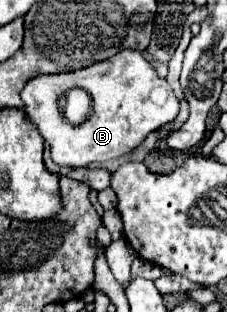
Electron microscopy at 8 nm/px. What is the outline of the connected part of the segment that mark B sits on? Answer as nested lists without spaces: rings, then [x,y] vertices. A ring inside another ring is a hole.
[[[122,50],[118,56],[92,64],[90,68],[34,76],[24,86],[22,100],[28,122],[32,122],[40,136],[50,144],[54,150],[54,162],[60,166],[86,168],[94,162],[118,158],[136,148],[152,130],[158,130],[162,124],[178,116],[178,100],[170,84],[158,78],[150,62],[136,50]],[[76,87],[91,95],[93,112],[88,120],[72,126],[58,108],[58,96]]]

